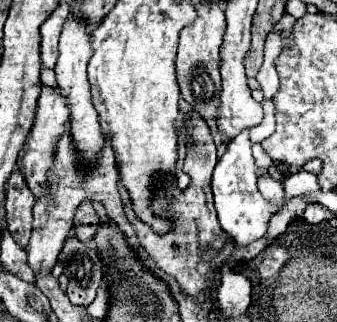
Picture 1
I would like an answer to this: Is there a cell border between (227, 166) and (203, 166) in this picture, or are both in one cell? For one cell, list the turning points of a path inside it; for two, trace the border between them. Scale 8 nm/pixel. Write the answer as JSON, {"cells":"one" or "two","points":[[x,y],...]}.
{"cells":"two","points":[[219,155],[219,161],[216,163],[211,178],[214,205],[221,228],[227,233],[227,237],[235,241],[236,245]]}

